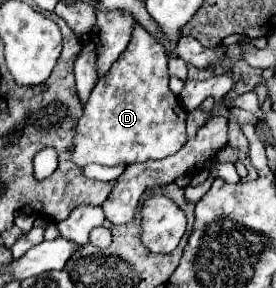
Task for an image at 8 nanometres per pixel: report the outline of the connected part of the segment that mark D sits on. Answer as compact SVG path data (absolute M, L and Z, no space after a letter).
M134 22L134 32L128 48L112 64L110 72L94 86L94 92L90 94L84 106L84 114L76 124L72 162L80 168L92 162L102 166L120 166L120 164L130 166L136 162L162 160L166 156L176 154L188 140L186 132L188 112L181 102L178 102L176 94L168 88L168 78L170 78L168 56L164 46L156 38L152 38L142 24Z

